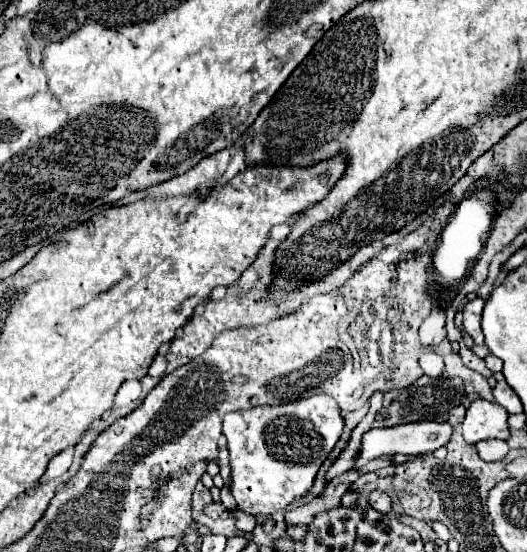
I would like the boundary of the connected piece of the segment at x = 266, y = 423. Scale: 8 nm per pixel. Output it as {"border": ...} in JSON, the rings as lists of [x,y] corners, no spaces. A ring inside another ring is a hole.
{"border":[[[326,394],[292,404],[256,406],[226,414],[222,418],[222,434],[228,438],[232,468],[230,494],[238,510],[254,516],[268,516],[306,496],[322,462],[340,440],[342,428],[344,420],[340,408]]]}

